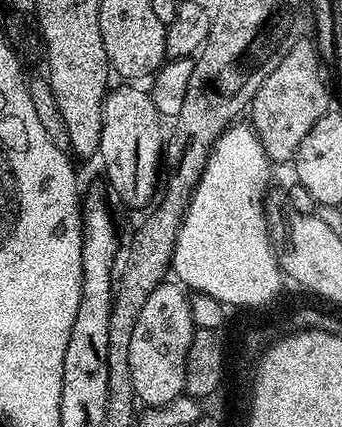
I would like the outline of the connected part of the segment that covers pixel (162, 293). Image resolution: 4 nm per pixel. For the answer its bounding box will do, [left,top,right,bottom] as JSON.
[128,279,195,407]

